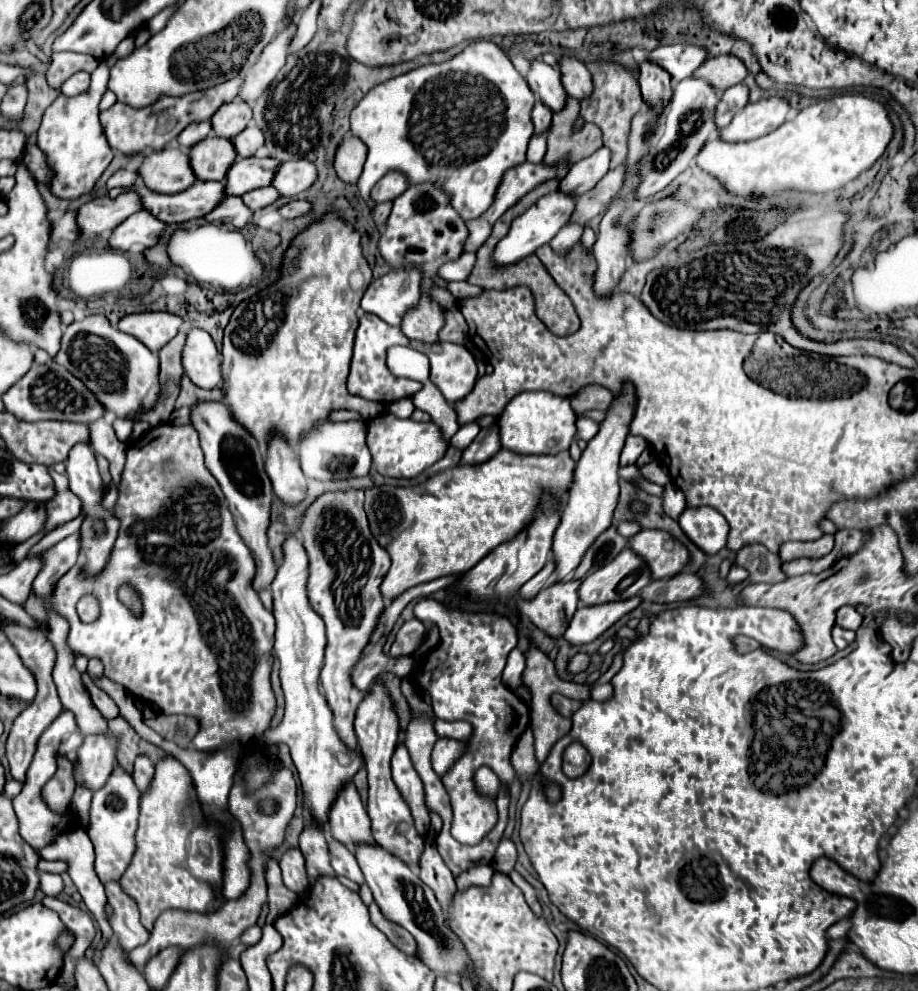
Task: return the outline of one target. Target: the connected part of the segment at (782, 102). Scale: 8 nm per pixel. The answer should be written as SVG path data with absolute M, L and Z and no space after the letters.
M775 95L757 103L749 103L733 117L733 121L725 129L719 129L719 137L729 143L763 137L785 123L789 113L791 105L785 97Z

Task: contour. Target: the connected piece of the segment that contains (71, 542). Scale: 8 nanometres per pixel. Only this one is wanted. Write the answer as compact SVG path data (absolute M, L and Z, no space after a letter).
M79 533L77 535L69 535L67 539L59 541L57 545L53 545L51 549L41 553L41 557L45 559L45 565L43 565L41 573L33 581L33 589L39 595L51 593L51 585L55 585L55 581L67 569L71 569L71 565L79 559L79 539L81 539Z

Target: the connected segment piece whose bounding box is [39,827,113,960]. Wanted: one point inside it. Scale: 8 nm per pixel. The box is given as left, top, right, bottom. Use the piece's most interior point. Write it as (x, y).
(73, 846)

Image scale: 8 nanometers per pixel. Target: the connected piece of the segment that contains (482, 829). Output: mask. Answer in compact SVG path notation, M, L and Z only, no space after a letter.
M425 597L421 601L417 601L417 605L413 607L413 615L423 621L423 623L433 623L439 629L441 641L435 649L431 649L427 653L427 661L425 657L419 663L419 669L413 669L413 683L417 685L417 689L425 689L427 695L431 697L431 707L433 713L439 719L445 721L469 721L473 725L473 733L467 739L467 749L463 751L463 755L451 765L451 769L441 777L449 797L451 797L451 805L453 805L453 815L457 817L457 831L451 831L451 835L459 841L459 843L469 843L475 845L479 843L498 821L498 811L495 809L495 803L491 803L491 799L482 799L475 791L473 784L473 773L475 769L479 769L481 765L489 765L491 769L495 769L500 781L507 784L510 789L515 777L515 771L511 765L511 753L517 743L517 737L523 733L530 725L529 707L521 701L521 697L517 697L511 689L507 689L501 683L501 673L503 667L507 663L507 655L517 647L517 627L503 615L497 613L465 613L465 611L457 611L457 609L449 609L445 607L441 601Z

